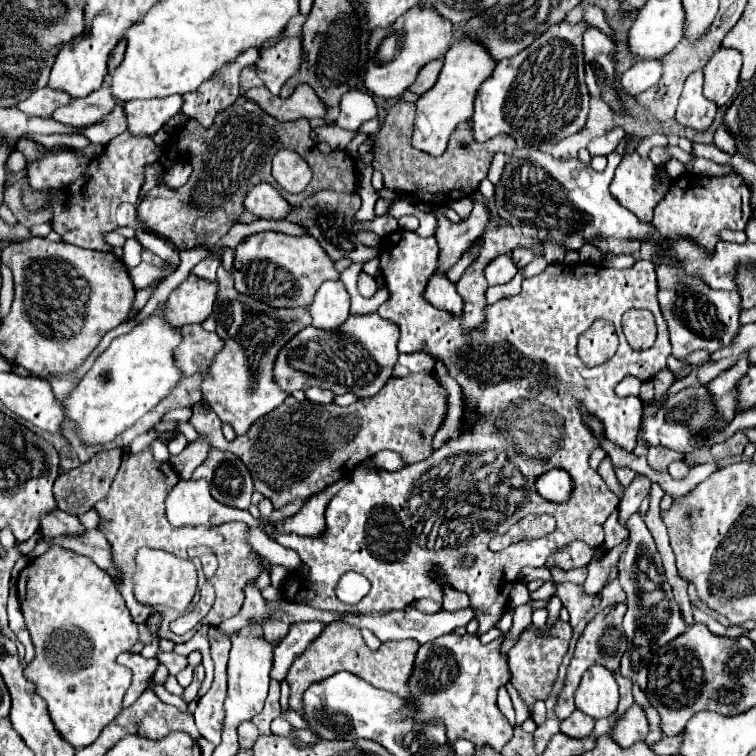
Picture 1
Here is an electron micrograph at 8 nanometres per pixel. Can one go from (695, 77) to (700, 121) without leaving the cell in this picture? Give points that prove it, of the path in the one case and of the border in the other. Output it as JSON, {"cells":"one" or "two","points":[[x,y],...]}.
{"cells":"one","points":[[690,97]]}

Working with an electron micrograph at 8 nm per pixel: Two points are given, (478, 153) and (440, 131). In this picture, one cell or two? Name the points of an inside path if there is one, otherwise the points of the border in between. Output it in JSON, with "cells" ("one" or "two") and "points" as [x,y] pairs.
{"cells":"two","points":[[415,103],[416,117],[409,141],[413,149],[427,152],[430,156],[441,156],[446,151],[450,136],[458,127],[458,124],[470,120]]}

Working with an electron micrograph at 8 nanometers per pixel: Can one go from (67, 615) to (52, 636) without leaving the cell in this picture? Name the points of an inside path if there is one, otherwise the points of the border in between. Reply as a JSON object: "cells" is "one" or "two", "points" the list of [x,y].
{"cells":"one","points":[[63,628]]}

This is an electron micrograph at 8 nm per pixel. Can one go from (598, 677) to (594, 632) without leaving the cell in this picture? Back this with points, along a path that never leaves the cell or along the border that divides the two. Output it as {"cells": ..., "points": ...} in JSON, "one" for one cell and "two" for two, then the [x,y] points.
{"cells":"two","points":[[575,709],[574,692],[578,688],[579,681],[586,670],[589,670],[592,666],[600,665],[615,673]]}

